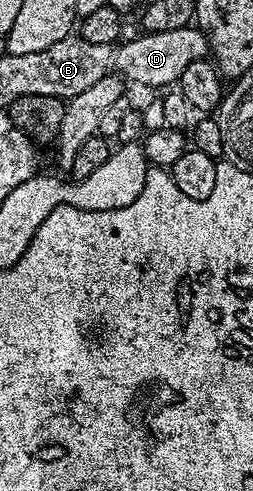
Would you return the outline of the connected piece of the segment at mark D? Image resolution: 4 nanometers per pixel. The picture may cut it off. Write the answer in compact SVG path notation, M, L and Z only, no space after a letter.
M196 27L179 31L159 31L158 33L142 32L141 37L120 44L114 55L113 69L126 82L134 81L137 85L167 85L180 82L183 71L191 67L191 63L204 61L210 56L209 39Z

